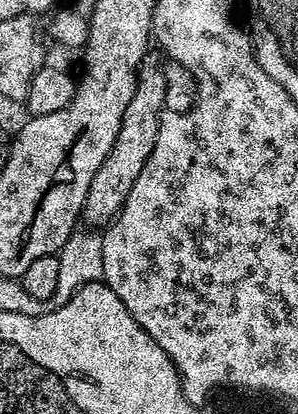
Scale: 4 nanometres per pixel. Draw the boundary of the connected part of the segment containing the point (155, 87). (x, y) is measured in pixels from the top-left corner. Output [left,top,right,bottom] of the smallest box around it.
[82,52,166,228]

